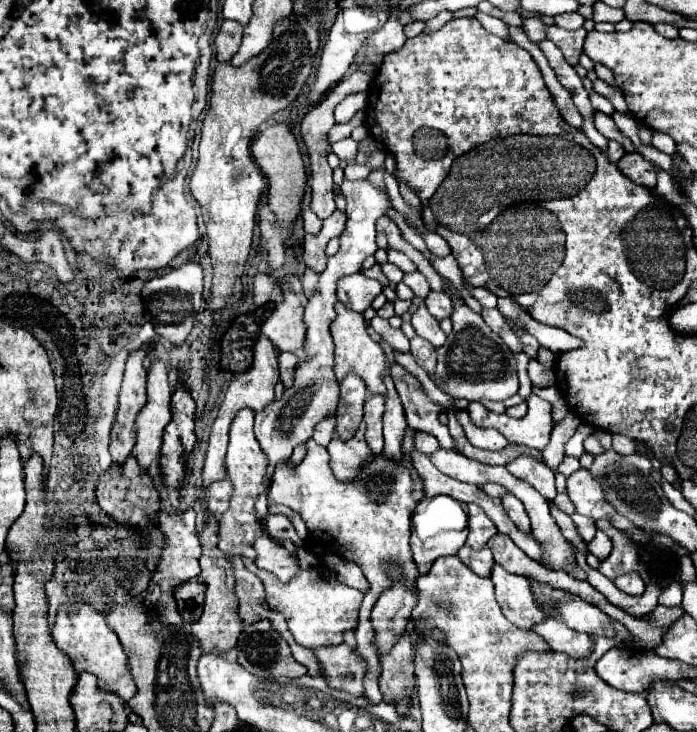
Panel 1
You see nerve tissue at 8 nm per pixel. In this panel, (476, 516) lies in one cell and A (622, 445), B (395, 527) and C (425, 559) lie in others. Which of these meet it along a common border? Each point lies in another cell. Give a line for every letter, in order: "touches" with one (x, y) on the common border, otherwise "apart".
A: apart
B: apart
C: touches (468, 517)

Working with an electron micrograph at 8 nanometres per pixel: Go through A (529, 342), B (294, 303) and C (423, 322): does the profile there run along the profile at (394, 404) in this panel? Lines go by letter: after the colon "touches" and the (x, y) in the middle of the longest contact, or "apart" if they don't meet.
A: apart
B: apart
C: apart

